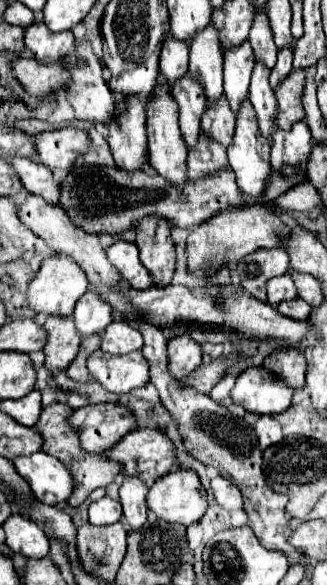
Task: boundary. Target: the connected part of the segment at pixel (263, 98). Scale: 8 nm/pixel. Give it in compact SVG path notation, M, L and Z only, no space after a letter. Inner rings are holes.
M265 65L253 67L253 77L249 85L249 101L255 107L261 133L271 141L271 133L277 129L277 125L273 123L277 113L277 101L269 85L269 69L265 69Z

